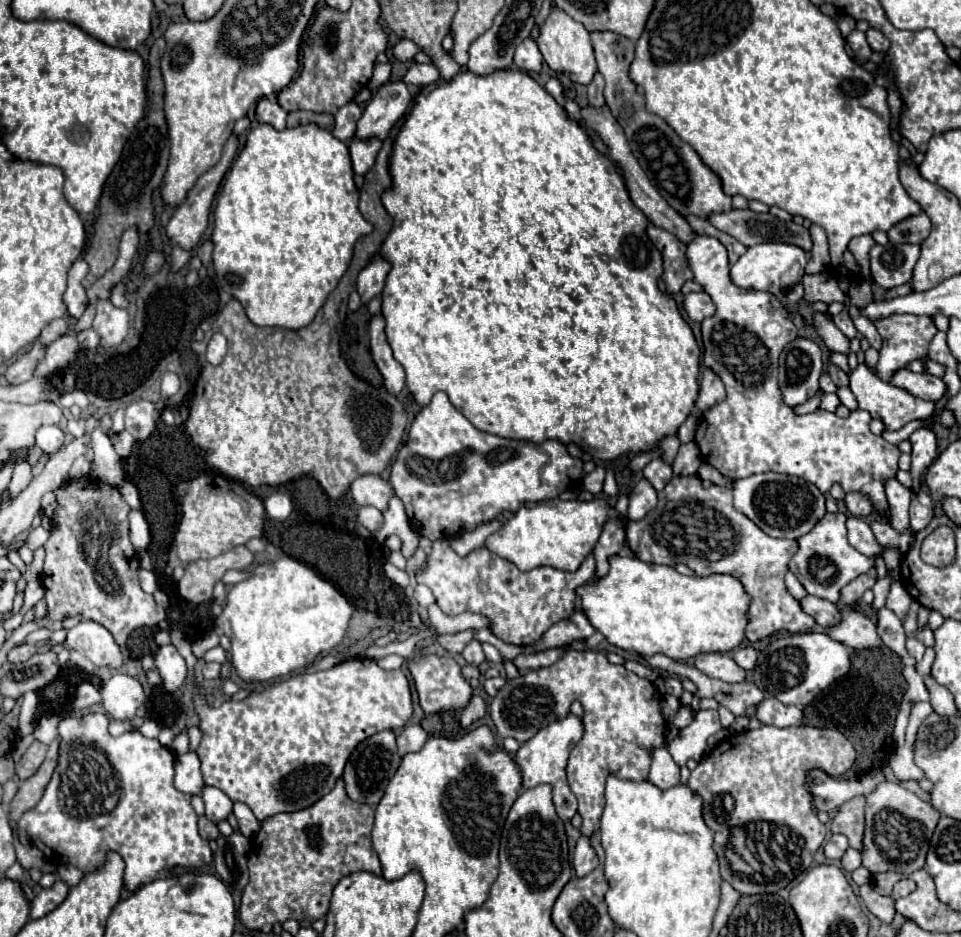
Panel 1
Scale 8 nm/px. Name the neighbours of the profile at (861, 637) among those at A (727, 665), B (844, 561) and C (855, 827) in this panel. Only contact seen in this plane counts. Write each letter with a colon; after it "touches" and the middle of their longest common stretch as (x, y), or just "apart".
A: apart
B: touches (850, 582)
C: apart

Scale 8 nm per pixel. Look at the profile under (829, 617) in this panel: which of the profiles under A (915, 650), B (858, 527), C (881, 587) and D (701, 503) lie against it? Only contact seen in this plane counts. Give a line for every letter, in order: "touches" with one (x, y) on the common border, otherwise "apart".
A: apart
B: apart
C: apart
D: touches (806, 613)

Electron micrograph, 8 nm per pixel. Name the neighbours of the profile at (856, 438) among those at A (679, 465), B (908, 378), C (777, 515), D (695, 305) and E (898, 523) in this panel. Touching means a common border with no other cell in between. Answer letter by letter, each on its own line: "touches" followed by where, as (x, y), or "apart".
A: touches (699, 449)
B: apart
C: touches (785, 474)
D: touches (712, 302)
E: touches (885, 495)

